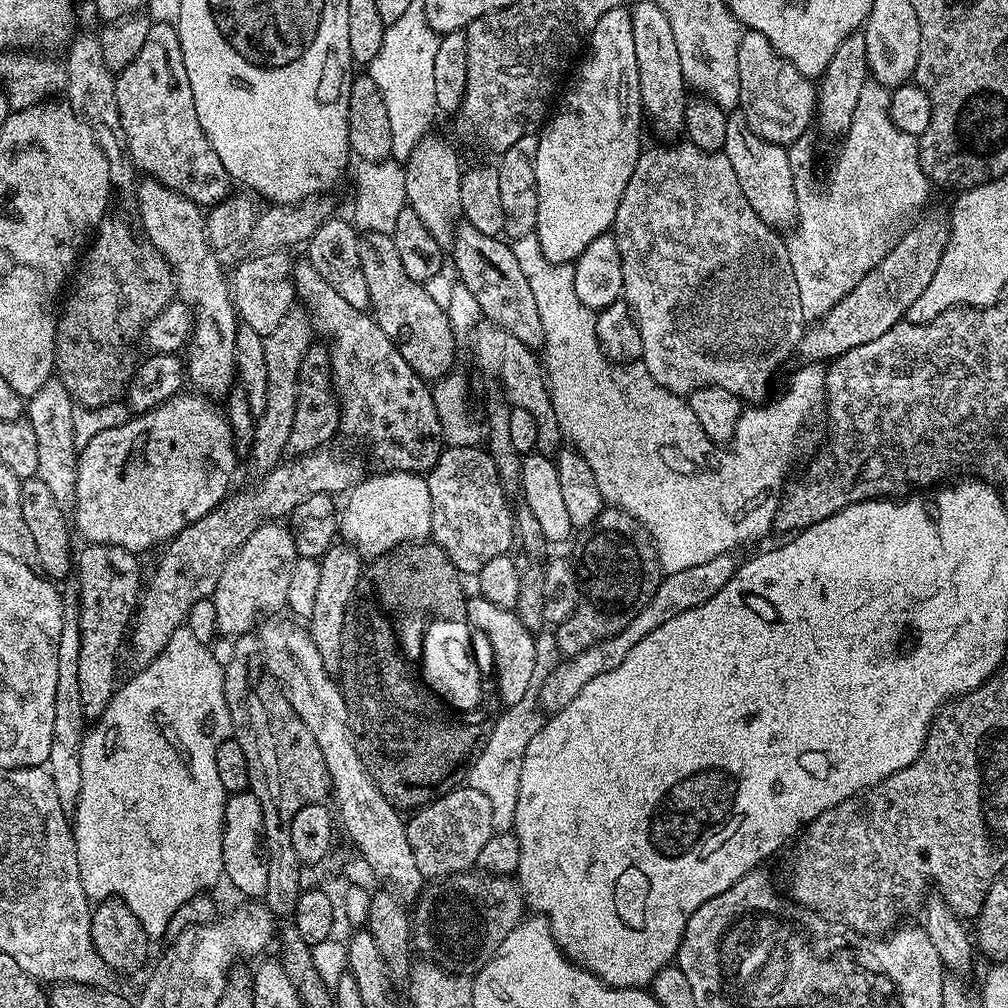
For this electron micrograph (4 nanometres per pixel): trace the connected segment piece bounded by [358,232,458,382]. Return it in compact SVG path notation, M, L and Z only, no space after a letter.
M365 232L360 236L358 258L362 262L362 274L366 277L370 315L377 326L394 342L398 354L417 376L428 382L435 382L453 371L458 343L452 332L451 322L445 305L440 304L427 292L419 280L410 278L402 267L398 246L387 232Z

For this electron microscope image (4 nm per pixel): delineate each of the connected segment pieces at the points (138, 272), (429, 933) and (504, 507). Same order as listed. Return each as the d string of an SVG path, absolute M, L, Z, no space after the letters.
M111 216L101 219L95 229L75 269L74 279L70 284L72 293L69 294L68 301L67 296L63 301L56 321L55 375L64 383L73 401L77 405L85 404L88 408L112 404L119 396L121 399L125 395L134 371L132 343L141 339L145 326L163 308L173 303L177 295L176 273L168 265L168 259L135 227L132 229L122 217Z
M483 870L459 872L425 883L413 904L416 904L410 908L413 949L421 952L425 961L457 974L479 972L485 959L498 950L502 938L506 938L506 934L510 934L510 930L514 930L514 926L526 916L524 895L520 892L519 883L512 876L494 876Z
M480 446L445 447L440 453L438 462L426 476L430 486L430 526L432 527L431 543L438 545L454 562L459 572L480 572L490 558L507 556L514 548L514 508L510 497L502 490L498 478L498 469L490 454Z

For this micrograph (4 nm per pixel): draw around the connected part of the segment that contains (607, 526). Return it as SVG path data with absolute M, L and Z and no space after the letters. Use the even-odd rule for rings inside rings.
M619 506L605 507L595 526L579 529L575 540L574 563L580 599L578 607L566 618L566 622L554 628L555 651L564 658L582 654L582 650L590 650L590 646L609 640L630 626L630 618L634 618L634 614L638 614L638 610L654 598L654 590L662 579L660 559L656 556L656 545L651 534Z

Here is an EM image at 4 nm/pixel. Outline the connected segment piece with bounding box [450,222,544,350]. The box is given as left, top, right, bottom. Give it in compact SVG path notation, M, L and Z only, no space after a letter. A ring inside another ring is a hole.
M457 223L450 249L450 264L456 267L458 280L474 294L480 307L481 317L500 328L505 328L522 346L533 350L543 349L544 331L542 318L538 314L538 302L534 302L534 290L514 258L514 250L507 239L500 236L487 236L474 226Z

